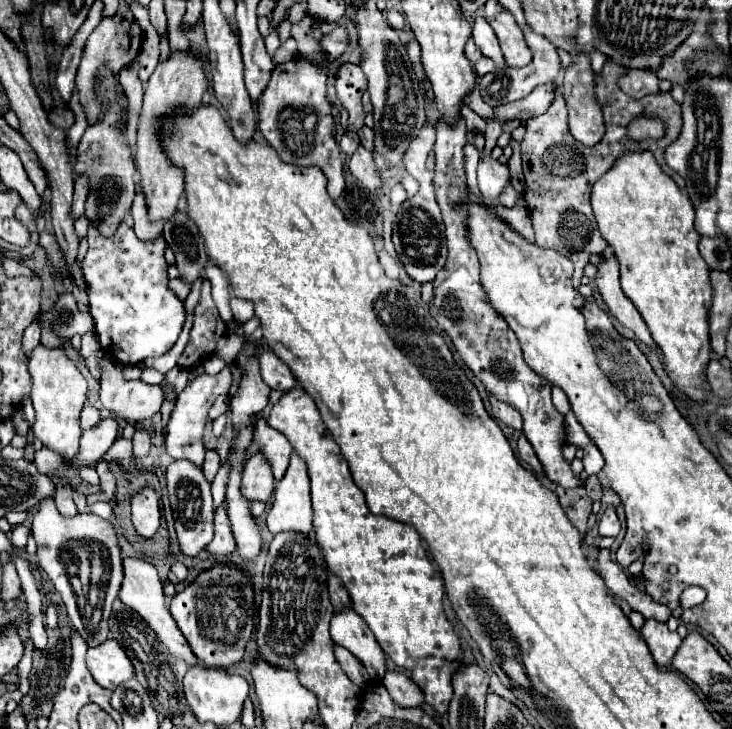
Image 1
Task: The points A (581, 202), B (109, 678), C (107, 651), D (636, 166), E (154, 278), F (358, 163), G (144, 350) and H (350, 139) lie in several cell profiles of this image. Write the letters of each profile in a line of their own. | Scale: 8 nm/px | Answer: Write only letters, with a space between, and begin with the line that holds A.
A
B C
D
E G
F
H

